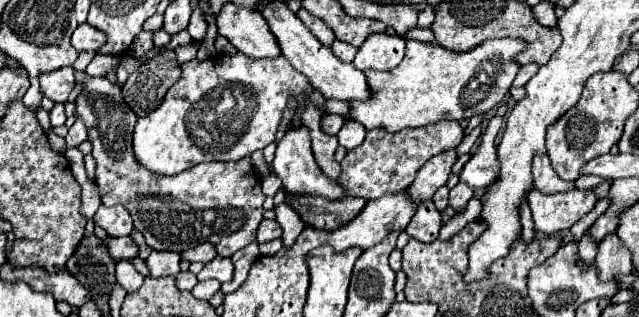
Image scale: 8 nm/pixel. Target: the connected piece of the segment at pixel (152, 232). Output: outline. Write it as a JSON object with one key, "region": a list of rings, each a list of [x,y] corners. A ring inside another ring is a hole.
{"region":[[[76,70],[74,76],[76,82],[84,84],[84,90],[78,94],[74,106],[76,106],[76,118],[80,118],[86,124],[88,140],[94,146],[92,156],[96,160],[96,184],[102,196],[102,204],[126,206],[134,220],[134,228],[144,234],[146,244],[152,250],[184,252],[190,250],[192,246],[198,246],[200,242],[212,242],[218,250],[218,256],[232,256],[234,252],[246,248],[250,242],[256,240],[256,228],[262,220],[262,202],[266,200],[266,196],[260,190],[260,180],[250,158],[242,158],[238,162],[206,162],[190,170],[184,170],[182,174],[176,176],[154,174],[142,168],[132,154],[132,130],[136,124],[136,114],[126,106],[120,94],[122,86],[110,82],[108,78],[88,76],[86,72],[80,70]],[[206,210],[214,210],[214,220],[210,224],[204,218]]]}

